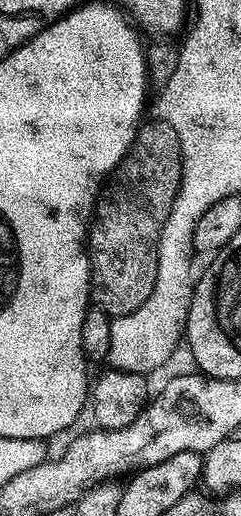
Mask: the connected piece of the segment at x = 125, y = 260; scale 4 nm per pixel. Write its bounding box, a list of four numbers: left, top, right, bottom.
[86,120,183,318]

